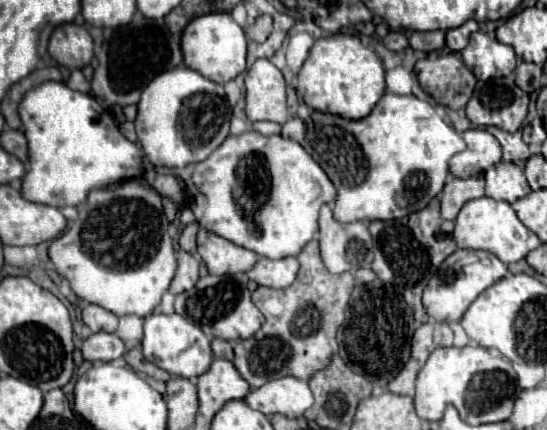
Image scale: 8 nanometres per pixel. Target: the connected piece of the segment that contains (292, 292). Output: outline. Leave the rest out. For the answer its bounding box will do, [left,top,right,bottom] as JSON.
[234,239,354,387]

